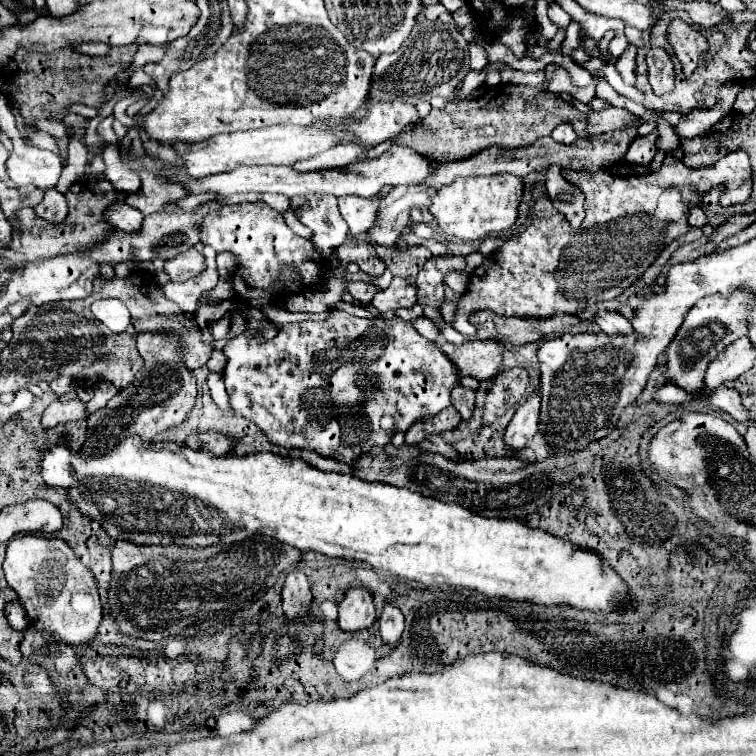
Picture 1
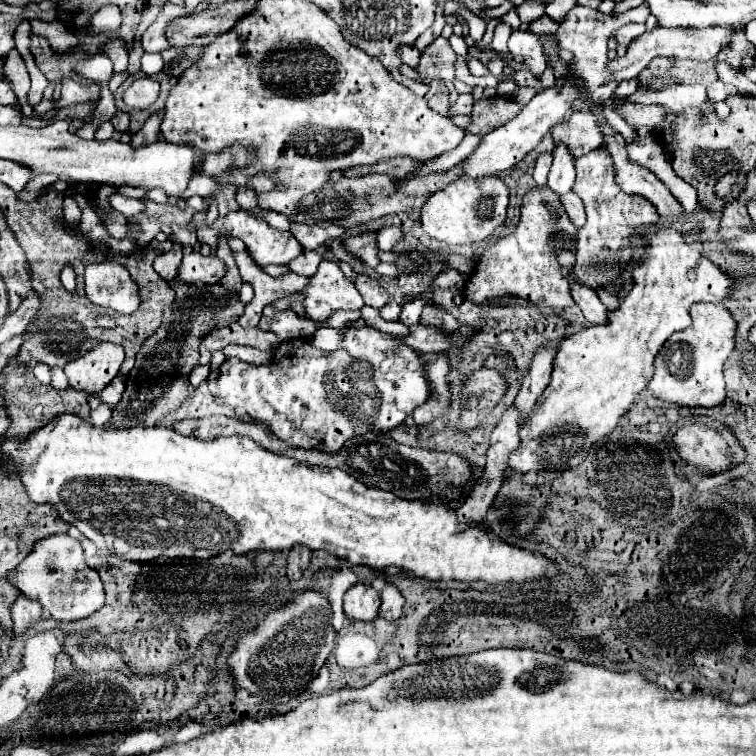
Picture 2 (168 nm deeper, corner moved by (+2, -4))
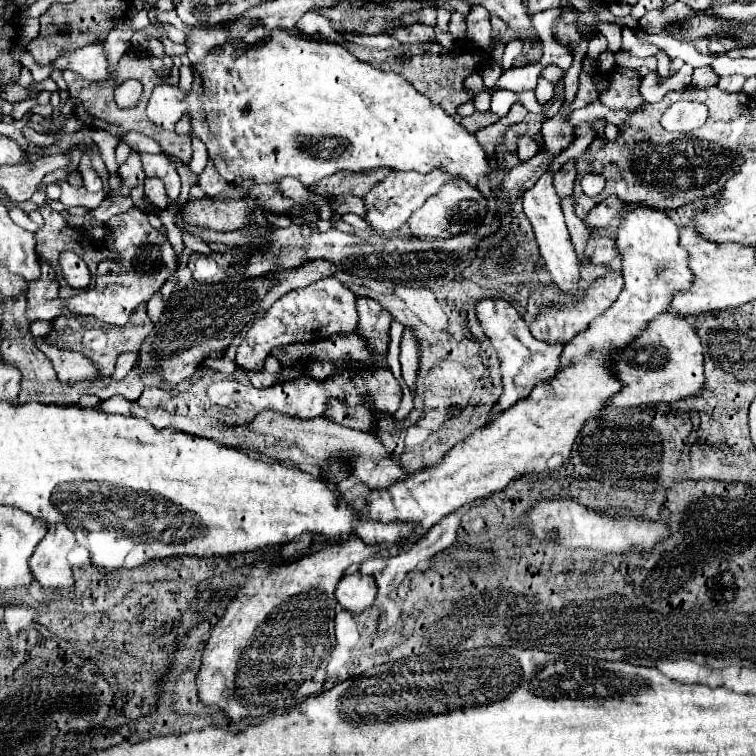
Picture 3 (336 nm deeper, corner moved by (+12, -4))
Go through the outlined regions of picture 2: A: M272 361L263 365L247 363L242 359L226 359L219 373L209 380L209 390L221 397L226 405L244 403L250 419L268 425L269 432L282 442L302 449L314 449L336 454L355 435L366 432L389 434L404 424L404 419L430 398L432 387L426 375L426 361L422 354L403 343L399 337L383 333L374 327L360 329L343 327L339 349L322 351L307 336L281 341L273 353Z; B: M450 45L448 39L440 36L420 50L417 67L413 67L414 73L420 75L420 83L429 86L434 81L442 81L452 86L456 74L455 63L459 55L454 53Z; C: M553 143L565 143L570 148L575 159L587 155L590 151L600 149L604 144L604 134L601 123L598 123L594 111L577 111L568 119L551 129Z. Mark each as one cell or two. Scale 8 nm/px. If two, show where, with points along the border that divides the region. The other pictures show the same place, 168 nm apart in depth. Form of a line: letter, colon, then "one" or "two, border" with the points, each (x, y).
A: one
B: one
C: one

